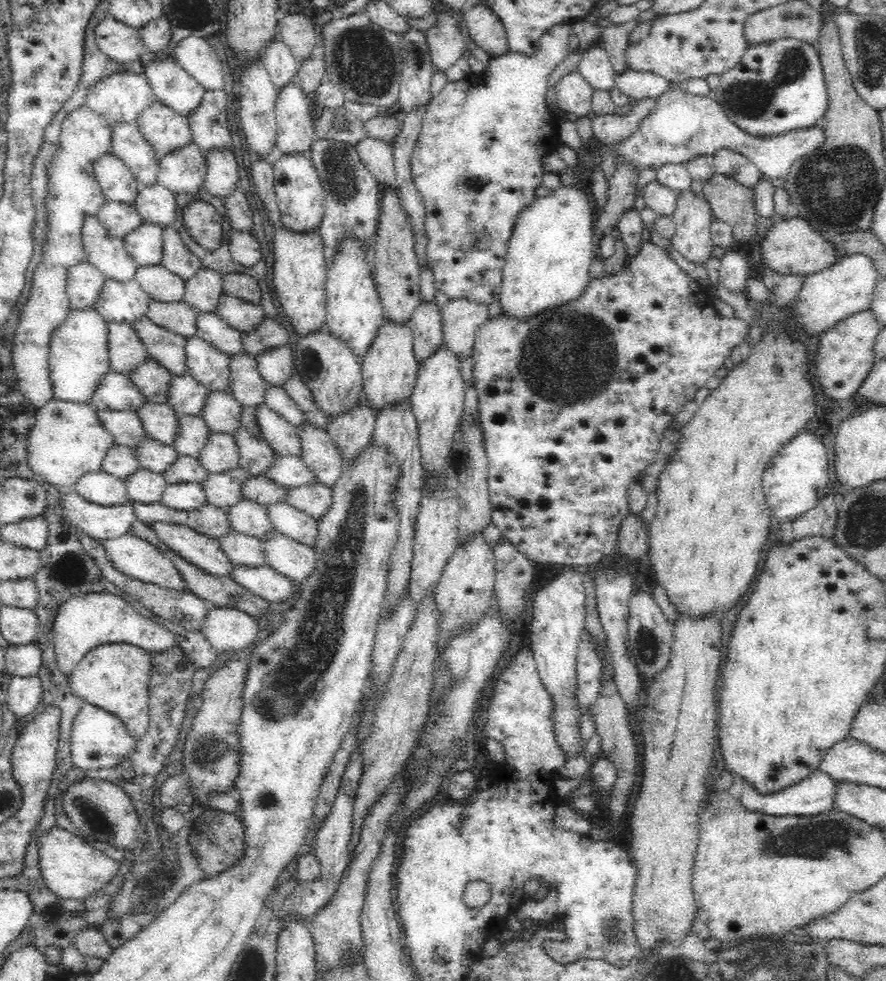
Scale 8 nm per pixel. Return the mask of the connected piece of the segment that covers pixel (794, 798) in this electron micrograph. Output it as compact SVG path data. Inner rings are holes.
M818 770L812 772L812 774L804 780L800 780L798 784L776 792L776 794L766 794L766 796L762 796L757 794L757 792L751 788L751 784L745 782L744 779L742 781L740 802L742 805L746 805L746 808L752 809L752 811L762 812L772 816L818 816L818 814L824 812L835 811L834 804L836 804L836 798L838 798L840 783L838 779L832 778L830 774Z

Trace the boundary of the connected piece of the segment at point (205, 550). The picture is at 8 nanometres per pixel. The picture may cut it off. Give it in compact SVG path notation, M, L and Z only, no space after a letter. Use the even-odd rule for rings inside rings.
M152 521L148 525L162 544L190 564L218 576L226 576L231 569L231 562L215 538L170 521Z

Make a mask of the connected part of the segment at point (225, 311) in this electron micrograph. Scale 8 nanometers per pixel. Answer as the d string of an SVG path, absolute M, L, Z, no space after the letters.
M224 292L219 294L214 312L240 332L253 329L265 316L262 304L252 304Z

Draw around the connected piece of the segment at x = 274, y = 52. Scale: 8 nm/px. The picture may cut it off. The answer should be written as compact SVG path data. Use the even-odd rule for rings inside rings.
M277 37L266 48L263 64L275 92L280 92L297 76L301 62L294 60L287 46Z

